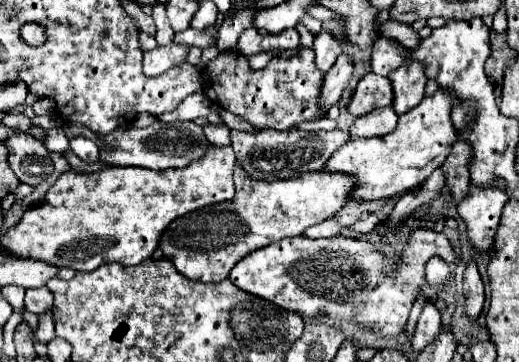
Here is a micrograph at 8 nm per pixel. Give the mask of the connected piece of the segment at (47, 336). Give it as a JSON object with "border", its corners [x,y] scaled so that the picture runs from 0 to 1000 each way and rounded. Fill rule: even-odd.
{"border":[[[100,862],[77,867],[73,870],[73,878],[73,912],[69,912],[69,928],[66,928],[64,945],[92,948],[108,928],[104,884],[100,884]]]}

